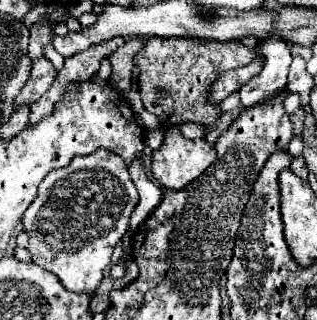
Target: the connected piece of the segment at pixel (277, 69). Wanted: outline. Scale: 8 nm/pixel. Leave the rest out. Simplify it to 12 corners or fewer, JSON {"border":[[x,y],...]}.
{"border":[[279,37],[261,41],[265,65],[239,89],[243,107],[285,91],[291,53]]}

